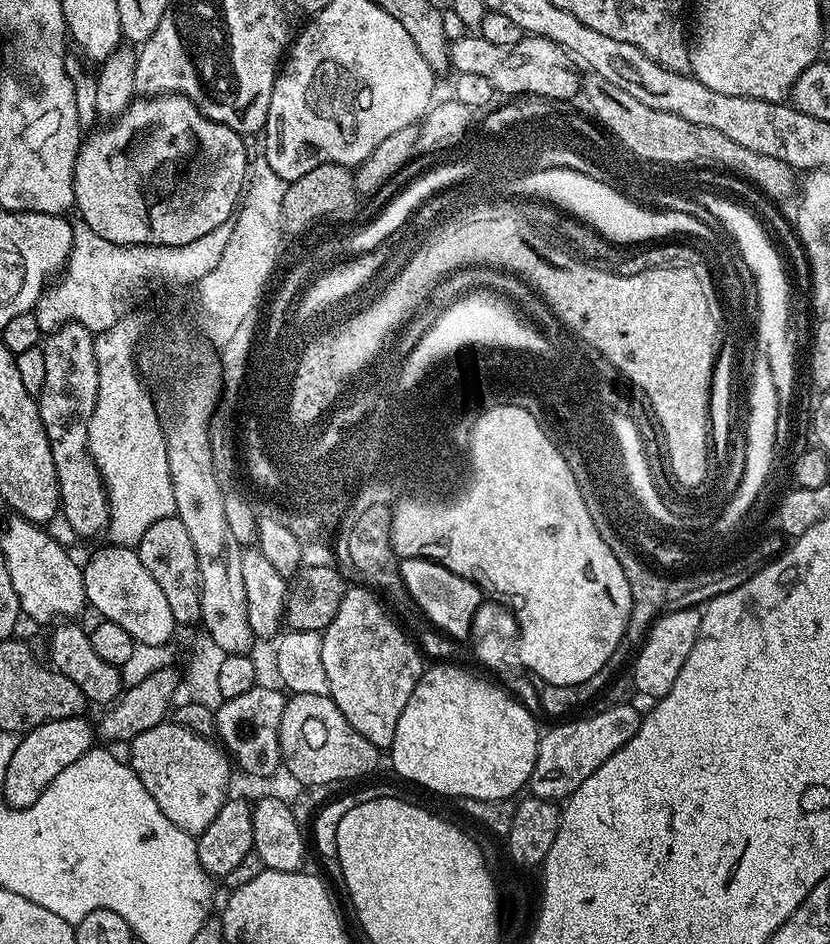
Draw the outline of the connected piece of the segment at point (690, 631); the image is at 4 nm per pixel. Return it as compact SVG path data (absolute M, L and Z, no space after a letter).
M676 606L657 616L647 632L640 653L632 664L630 675L632 687L638 693L649 696L652 702L662 699L670 694L670 686L678 679L682 666L686 666L686 658L690 658L690 650L694 650L694 642L698 638L698 630L702 626L701 609L696 606Z

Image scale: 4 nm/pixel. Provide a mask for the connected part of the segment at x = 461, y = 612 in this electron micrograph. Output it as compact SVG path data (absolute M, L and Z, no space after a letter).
M409 556L398 564L403 591L424 611L429 625L439 629L445 636L464 642L472 635L472 619L482 602L482 590L471 580L462 578L436 560L423 560L421 556Z

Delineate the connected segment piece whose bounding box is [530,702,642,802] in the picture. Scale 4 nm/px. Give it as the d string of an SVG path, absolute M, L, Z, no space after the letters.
M625 702L606 710L602 714L584 716L580 720L572 720L569 724L560 722L557 728L545 731L540 737L538 746L538 758L532 771L530 781L531 795L540 800L550 800L553 802L567 801L568 797L606 762L606 758L614 755L638 730L642 719L641 713L636 713L631 708L631 703Z

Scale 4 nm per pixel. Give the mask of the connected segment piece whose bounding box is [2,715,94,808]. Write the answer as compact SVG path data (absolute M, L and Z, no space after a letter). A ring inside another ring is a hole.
M83 715L62 718L61 720L47 720L42 726L32 728L23 733L16 741L14 755L10 757L10 766L6 769L6 782L2 785L3 803L9 808L29 808L38 802L42 790L66 770L84 752L94 747L94 728L84 721ZM93 736L93 740L92 740Z

